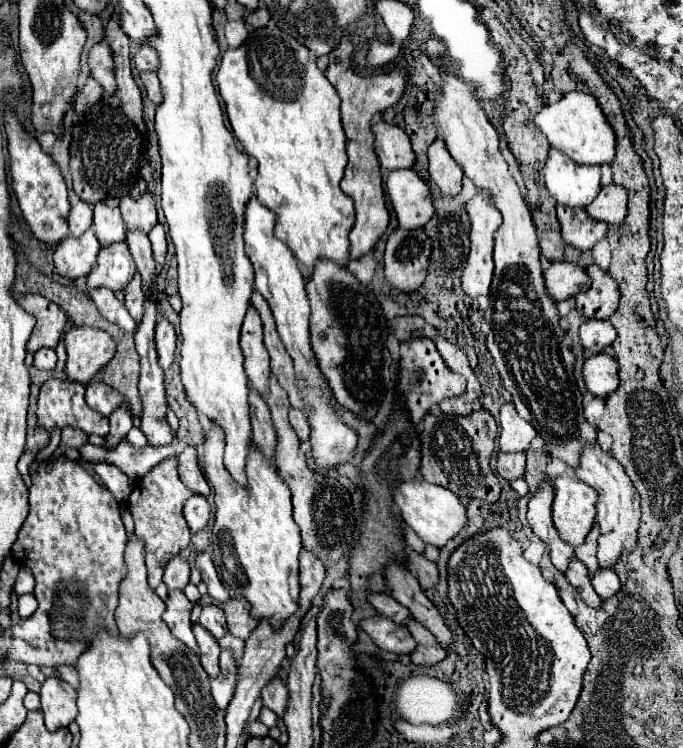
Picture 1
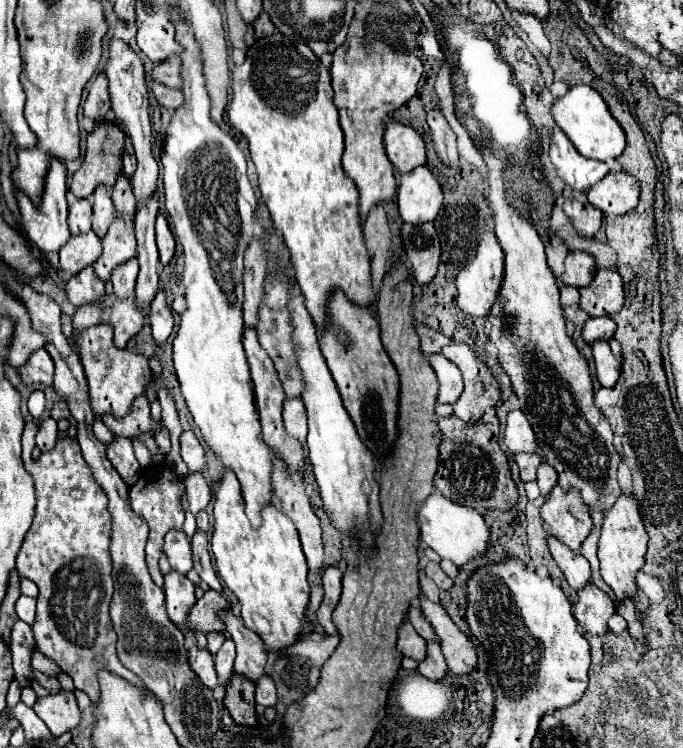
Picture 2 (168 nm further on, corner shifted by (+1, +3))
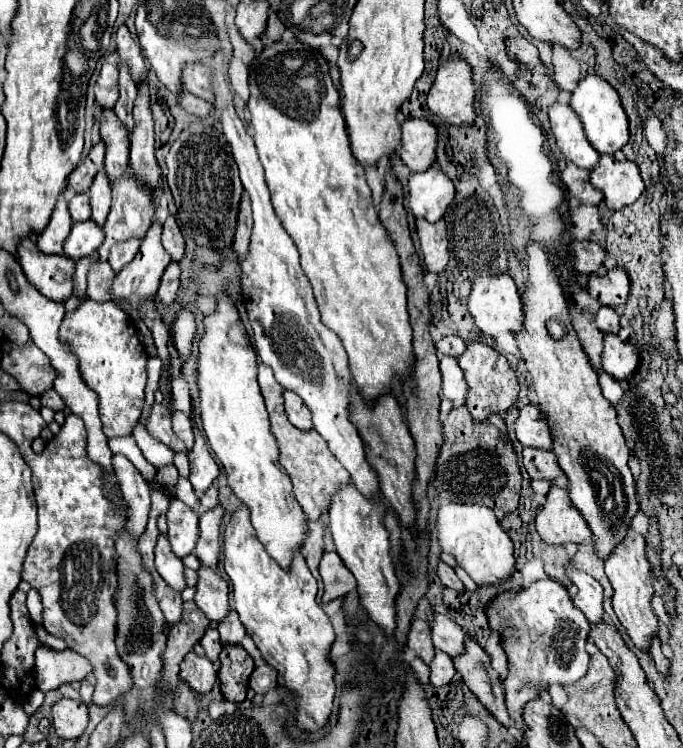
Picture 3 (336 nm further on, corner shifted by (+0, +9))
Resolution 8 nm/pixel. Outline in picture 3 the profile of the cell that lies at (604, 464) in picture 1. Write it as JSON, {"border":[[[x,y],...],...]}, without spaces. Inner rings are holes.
{"border":[[[629,530],[625,540],[617,546],[615,556],[609,556],[609,560],[605,562],[605,574],[611,580],[611,586],[615,590],[613,610],[619,618],[619,622],[625,626],[633,644],[641,652],[649,654],[649,646],[651,646],[653,638],[659,634],[659,618],[655,616],[655,612],[651,608],[651,598],[655,594],[655,586],[653,586],[653,580],[649,574],[649,562],[645,556],[645,538],[641,534],[637,534],[635,530]]]}

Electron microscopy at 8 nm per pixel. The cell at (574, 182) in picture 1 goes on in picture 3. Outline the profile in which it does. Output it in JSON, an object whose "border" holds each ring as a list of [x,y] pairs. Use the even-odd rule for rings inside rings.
{"border":[[[555,102],[549,108],[549,120],[551,120],[553,136],[557,140],[557,146],[563,152],[563,156],[569,158],[579,168],[591,170],[593,164],[597,164],[599,154],[589,144],[577,112],[569,104]]]}

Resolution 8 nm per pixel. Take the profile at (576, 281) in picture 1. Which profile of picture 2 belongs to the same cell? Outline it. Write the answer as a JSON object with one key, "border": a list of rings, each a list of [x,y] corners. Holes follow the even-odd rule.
{"border":[[[568,252],[564,260],[564,272],[562,272],[562,282],[566,286],[584,288],[592,282],[594,274],[596,274],[596,264],[590,254]]]}

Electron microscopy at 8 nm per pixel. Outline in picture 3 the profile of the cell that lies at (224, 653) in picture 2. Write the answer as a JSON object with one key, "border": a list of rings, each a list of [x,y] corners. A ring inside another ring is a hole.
{"border":[[[229,610],[229,614],[219,622],[219,634],[223,644],[239,644],[245,636],[245,628],[239,620],[239,614],[235,610]]]}

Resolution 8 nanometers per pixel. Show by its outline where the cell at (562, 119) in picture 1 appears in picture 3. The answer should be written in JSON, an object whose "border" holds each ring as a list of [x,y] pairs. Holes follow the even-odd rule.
{"border":[[[587,76],[571,94],[571,108],[581,116],[587,140],[599,154],[615,154],[629,140],[629,122],[617,90],[601,76]]]}

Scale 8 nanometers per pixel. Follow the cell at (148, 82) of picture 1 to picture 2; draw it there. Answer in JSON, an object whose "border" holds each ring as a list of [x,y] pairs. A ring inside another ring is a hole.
{"border":[[[152,82],[152,92],[154,92],[158,104],[162,104],[162,106],[168,108],[168,110],[178,108],[178,106],[182,104],[182,100],[184,100],[182,94],[180,94],[180,90],[176,90],[176,88],[168,88],[168,86],[160,84],[160,82]]]}

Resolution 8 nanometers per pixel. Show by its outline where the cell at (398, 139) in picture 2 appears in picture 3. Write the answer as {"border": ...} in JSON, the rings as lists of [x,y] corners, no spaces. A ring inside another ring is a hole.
{"border":[[[409,118],[401,126],[401,160],[411,172],[423,172],[435,162],[437,128],[429,120]]]}

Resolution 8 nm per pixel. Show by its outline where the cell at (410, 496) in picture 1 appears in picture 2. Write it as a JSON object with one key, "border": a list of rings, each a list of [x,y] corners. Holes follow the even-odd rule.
{"border":[[[432,492],[420,504],[420,508],[416,512],[416,520],[420,526],[420,540],[426,542],[438,556],[452,560],[456,566],[462,566],[464,562],[468,562],[468,558],[472,558],[476,554],[482,554],[488,546],[490,534],[488,534],[482,514],[474,508],[452,502],[438,492]]]}

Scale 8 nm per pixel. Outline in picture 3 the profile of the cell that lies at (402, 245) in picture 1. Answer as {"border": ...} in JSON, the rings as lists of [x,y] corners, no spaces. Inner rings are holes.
{"border":[[[417,218],[417,234],[421,242],[425,268],[429,272],[443,272],[449,262],[449,242],[447,242],[445,220],[431,224],[423,218]]]}

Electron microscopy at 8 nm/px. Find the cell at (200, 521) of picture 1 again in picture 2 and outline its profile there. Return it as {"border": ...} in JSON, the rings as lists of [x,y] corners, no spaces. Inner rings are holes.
{"border":[[[190,474],[186,478],[188,488],[186,488],[186,498],[188,498],[188,512],[198,514],[200,510],[204,510],[210,502],[210,486],[206,482],[206,478],[202,474]]]}

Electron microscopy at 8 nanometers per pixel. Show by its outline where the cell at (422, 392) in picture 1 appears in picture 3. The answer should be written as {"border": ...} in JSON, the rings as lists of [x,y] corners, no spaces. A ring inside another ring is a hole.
{"border":[[[445,356],[441,360],[441,376],[443,376],[443,396],[451,402],[465,402],[469,386],[457,364],[457,358]]]}

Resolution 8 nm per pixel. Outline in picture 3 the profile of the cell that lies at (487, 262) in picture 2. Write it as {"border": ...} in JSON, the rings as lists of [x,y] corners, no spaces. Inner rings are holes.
{"border":[[[509,274],[497,276],[477,276],[473,280],[473,292],[469,296],[469,312],[475,324],[487,334],[490,339],[503,344],[517,344],[515,334],[523,328],[523,306],[517,286]]]}

